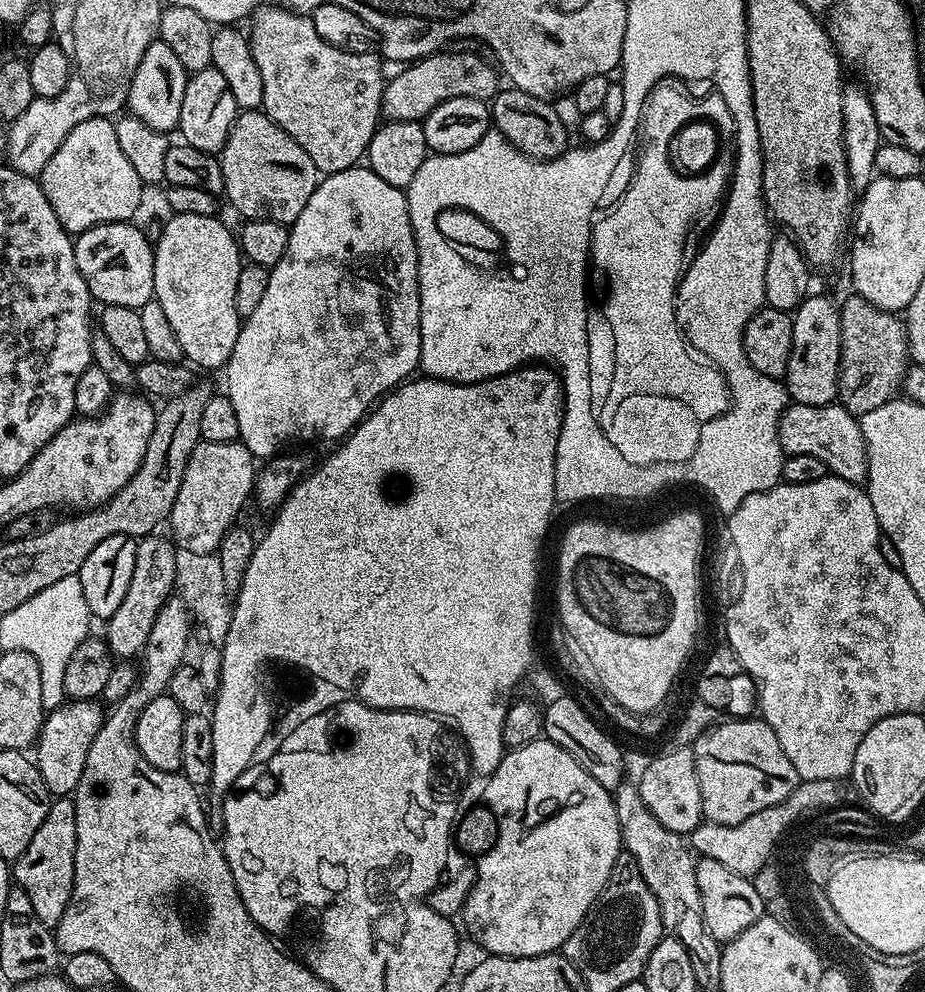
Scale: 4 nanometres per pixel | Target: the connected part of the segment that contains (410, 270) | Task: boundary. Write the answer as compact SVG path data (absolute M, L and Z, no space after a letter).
M367 166L327 173L317 183L314 194L310 194L310 202L306 202L302 214L298 214L296 221L290 225L286 254L282 254L282 258L278 258L276 265L269 271L262 299L259 300L254 314L247 316L241 323L238 342L234 342L234 350L226 365L226 373L228 372L226 395L230 398L230 402L234 402L240 443L250 449L253 457L273 458L281 455L287 449L284 448L287 444L296 444L299 440L339 441L368 415L377 401L387 396L393 388L405 383L415 373L412 371L420 368L421 350L418 250L414 230L410 226L405 189L390 186L390 182L382 182L382 178L378 178L378 174L374 174Z

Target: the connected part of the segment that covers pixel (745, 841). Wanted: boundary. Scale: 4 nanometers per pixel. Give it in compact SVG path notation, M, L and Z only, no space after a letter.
M822 778L821 780L801 780L796 785L795 790L787 796L781 804L770 806L766 810L758 810L758 814L750 814L750 818L746 818L737 824L714 824L711 822L702 822L690 834L690 844L694 849L695 855L700 858L714 858L714 862L722 862L722 866L726 866L726 870L734 870L734 874L752 878L753 869L760 866L761 860L767 855L768 847L771 842L779 836L780 830L784 828L792 817L796 816L801 809L814 808L823 804L834 804L836 801L845 801L850 797L850 788L844 780L831 780L830 778Z

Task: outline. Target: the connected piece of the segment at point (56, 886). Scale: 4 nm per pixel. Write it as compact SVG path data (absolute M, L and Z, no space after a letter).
M56 798L49 803L48 817L38 826L30 846L14 861L14 880L34 906L42 922L54 926L62 918L74 890L74 850L76 849L76 801L72 798Z

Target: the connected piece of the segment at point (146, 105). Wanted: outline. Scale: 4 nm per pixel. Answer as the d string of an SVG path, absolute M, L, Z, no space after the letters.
M158 38L142 54L142 62L138 62L138 70L134 70L134 78L128 91L127 111L148 128L165 134L172 134L179 129L182 114L182 94L186 94L186 82L189 72L178 62L174 50L166 46Z

